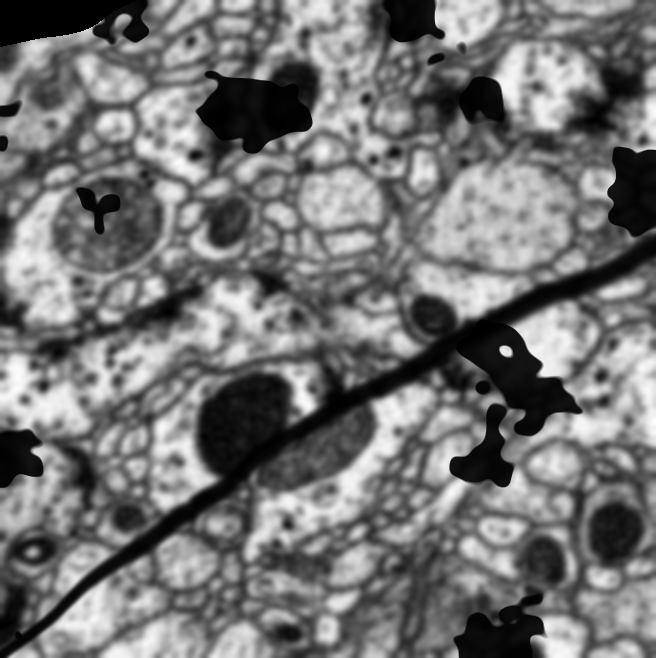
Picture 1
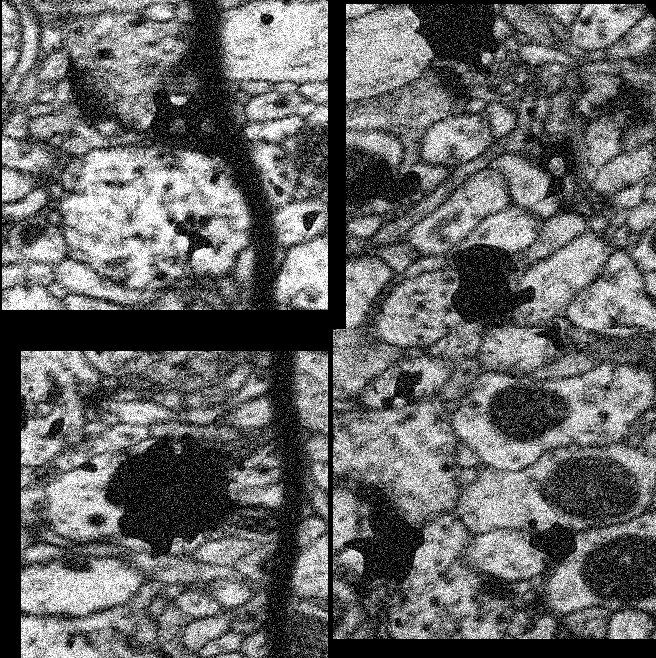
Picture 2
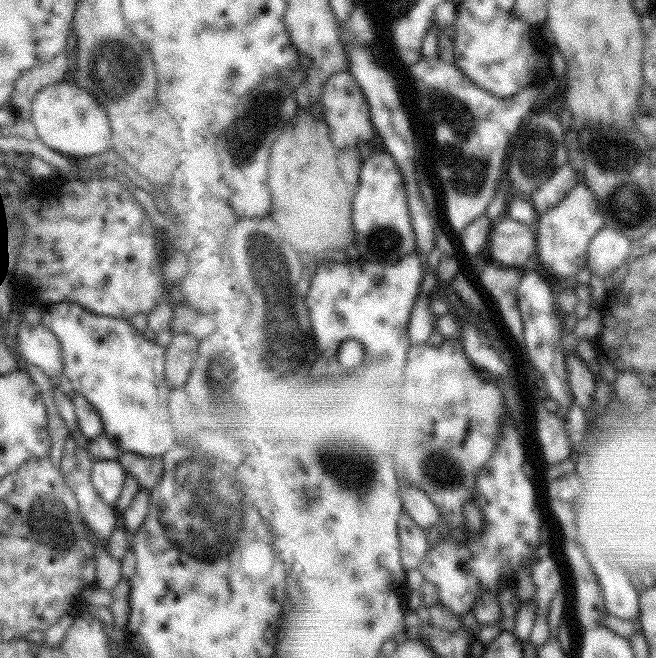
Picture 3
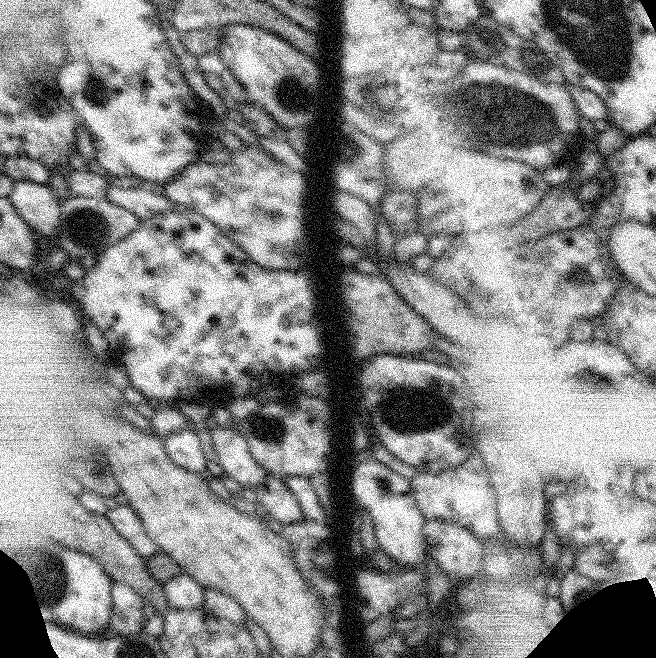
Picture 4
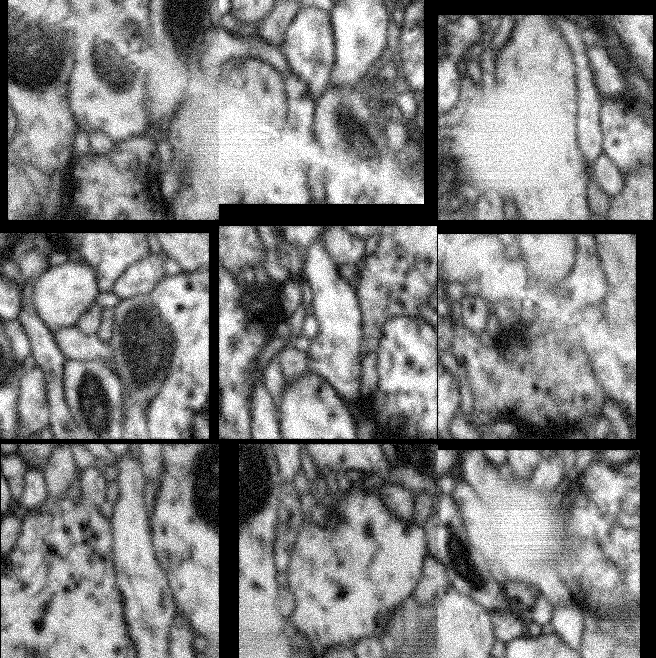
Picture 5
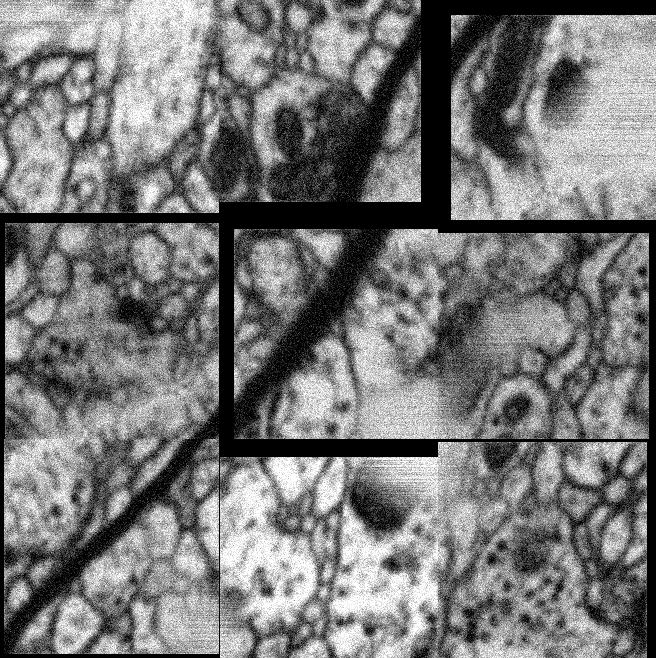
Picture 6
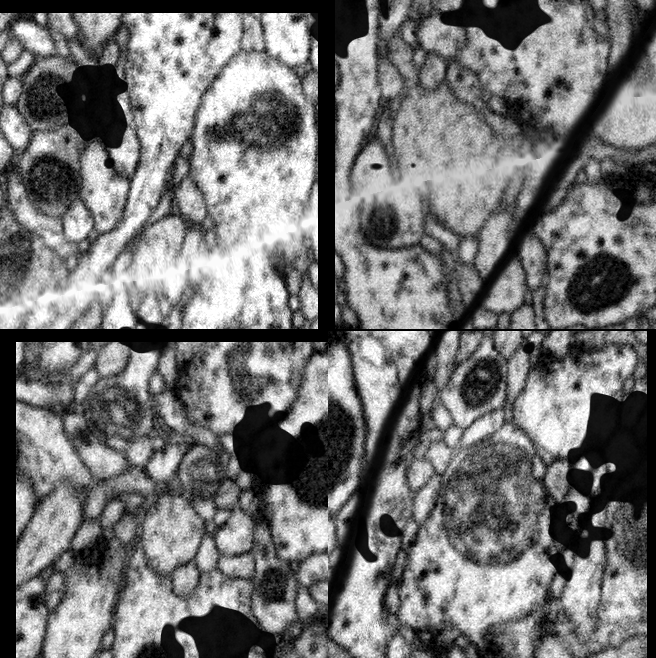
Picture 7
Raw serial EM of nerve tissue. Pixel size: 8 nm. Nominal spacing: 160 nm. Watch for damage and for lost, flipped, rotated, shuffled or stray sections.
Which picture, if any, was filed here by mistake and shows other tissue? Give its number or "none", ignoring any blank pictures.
none

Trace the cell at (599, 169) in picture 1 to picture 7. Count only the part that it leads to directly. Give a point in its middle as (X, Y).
(438, 34)

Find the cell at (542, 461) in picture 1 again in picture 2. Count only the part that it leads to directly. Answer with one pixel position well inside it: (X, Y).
(270, 107)

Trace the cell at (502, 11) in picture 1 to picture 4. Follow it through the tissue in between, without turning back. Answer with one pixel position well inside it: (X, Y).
(643, 254)

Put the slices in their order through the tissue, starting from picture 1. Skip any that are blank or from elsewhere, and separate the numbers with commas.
1, 7, 3, 6, 5, 2, 4

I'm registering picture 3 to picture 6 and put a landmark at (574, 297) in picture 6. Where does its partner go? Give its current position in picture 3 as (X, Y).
(176, 257)

